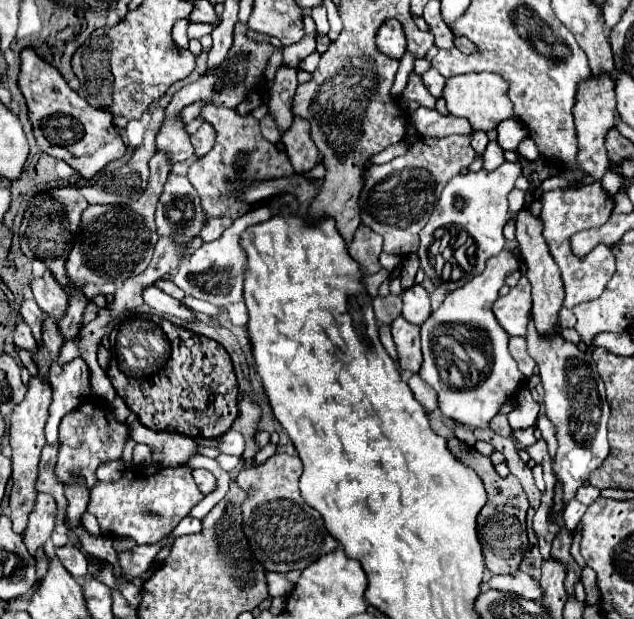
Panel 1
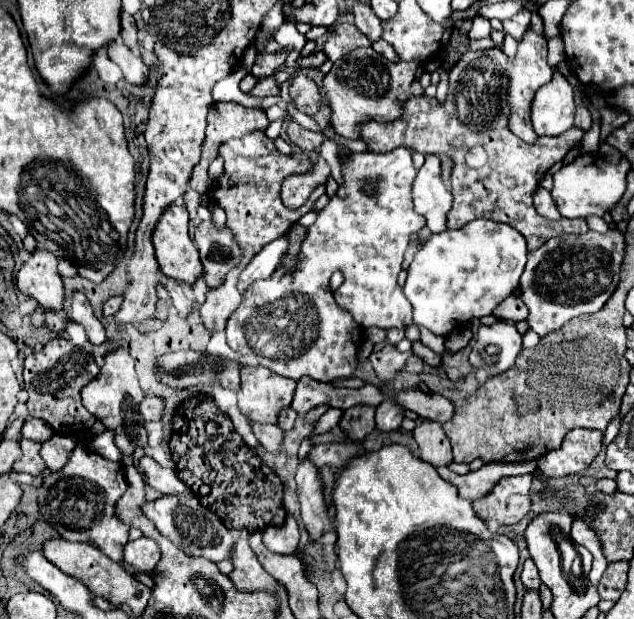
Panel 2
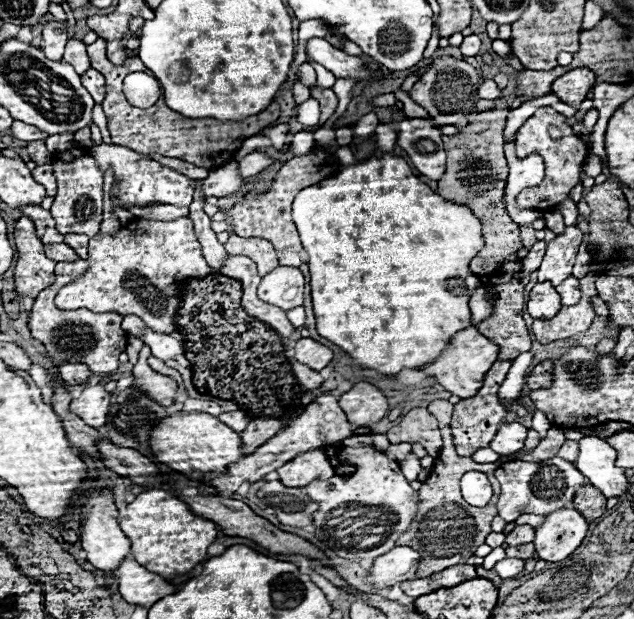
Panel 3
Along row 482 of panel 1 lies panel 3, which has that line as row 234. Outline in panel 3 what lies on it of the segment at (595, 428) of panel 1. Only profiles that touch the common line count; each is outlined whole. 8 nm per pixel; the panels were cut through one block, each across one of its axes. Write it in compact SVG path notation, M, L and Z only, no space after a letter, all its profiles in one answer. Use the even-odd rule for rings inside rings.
M568 226L560 236L548 242L546 256L538 270L538 282L548 280L554 286L560 286L568 276L572 276L574 258L582 242L584 242L584 232L578 226Z

